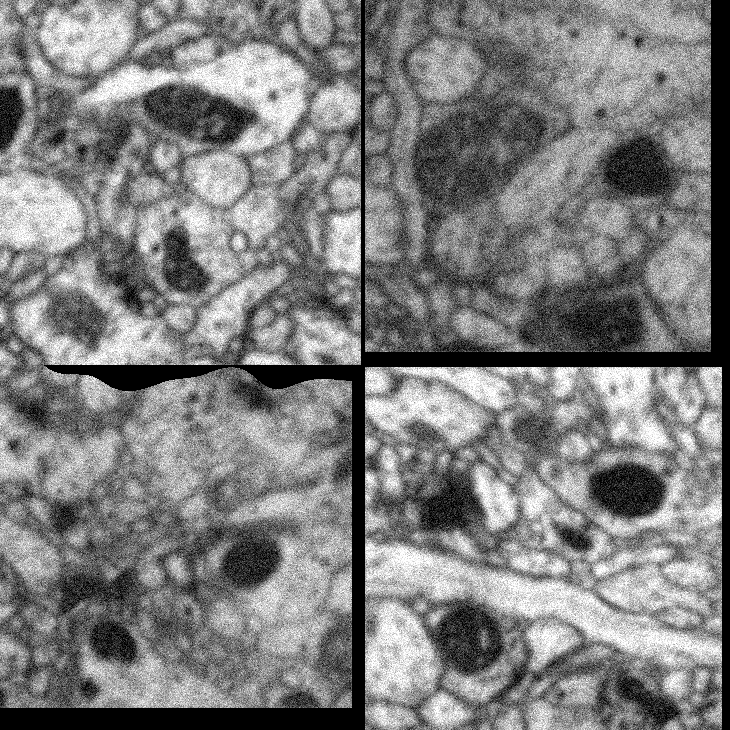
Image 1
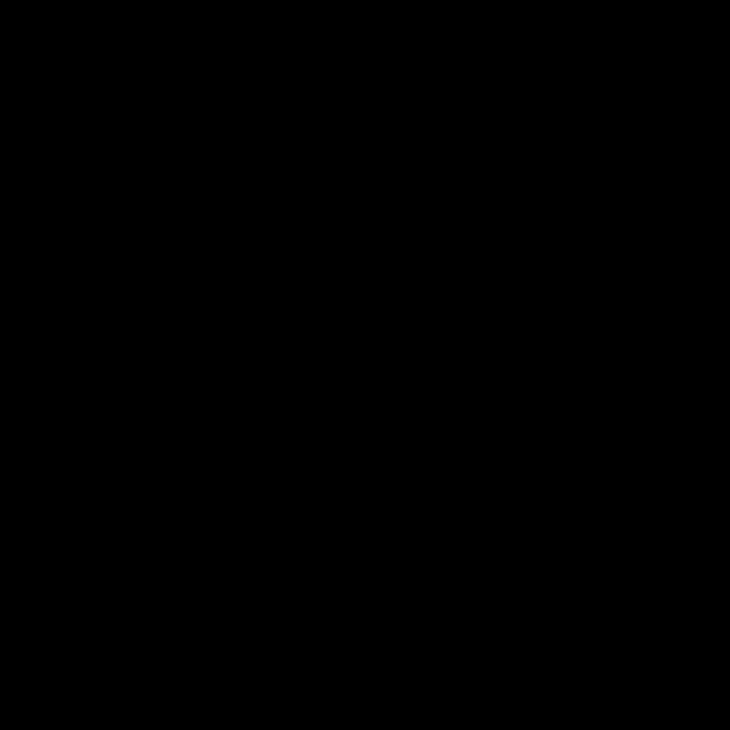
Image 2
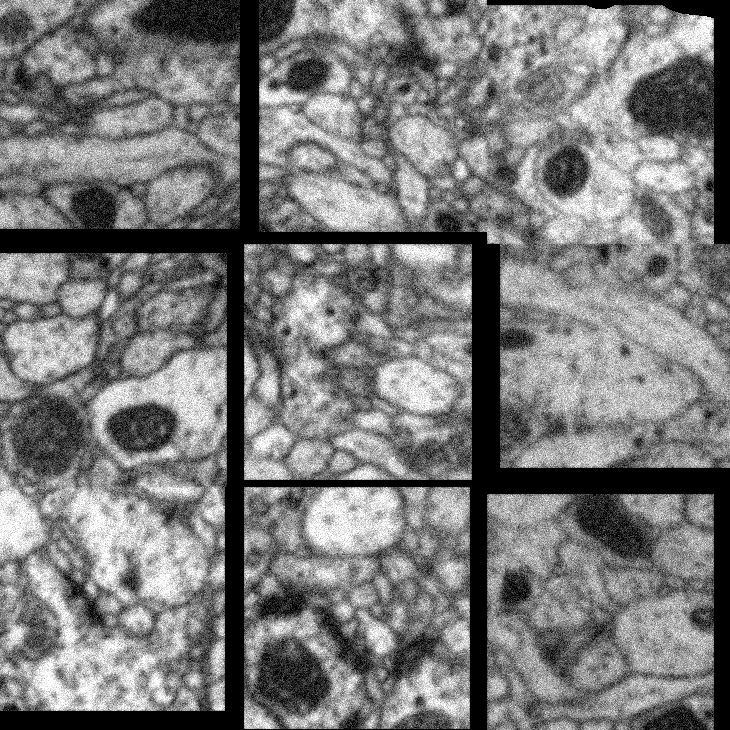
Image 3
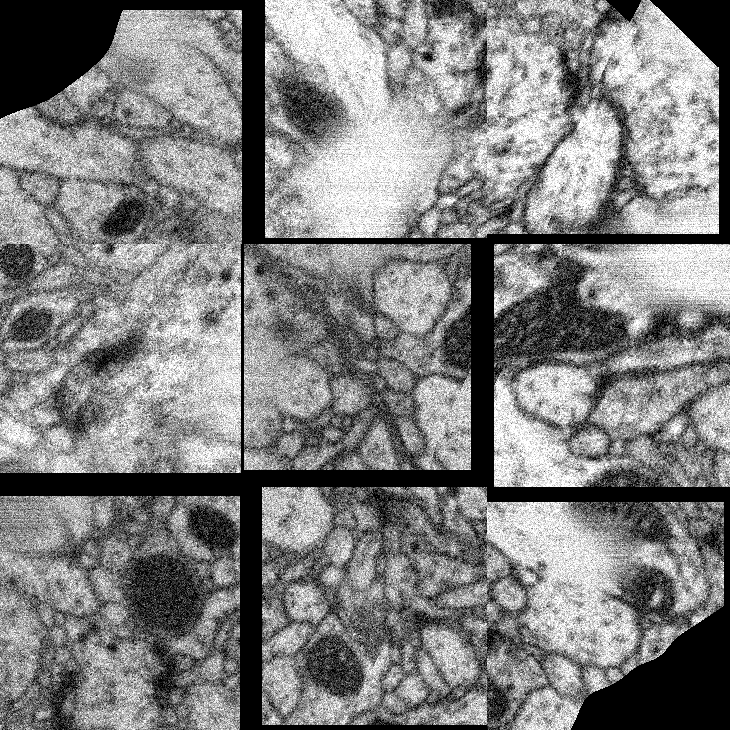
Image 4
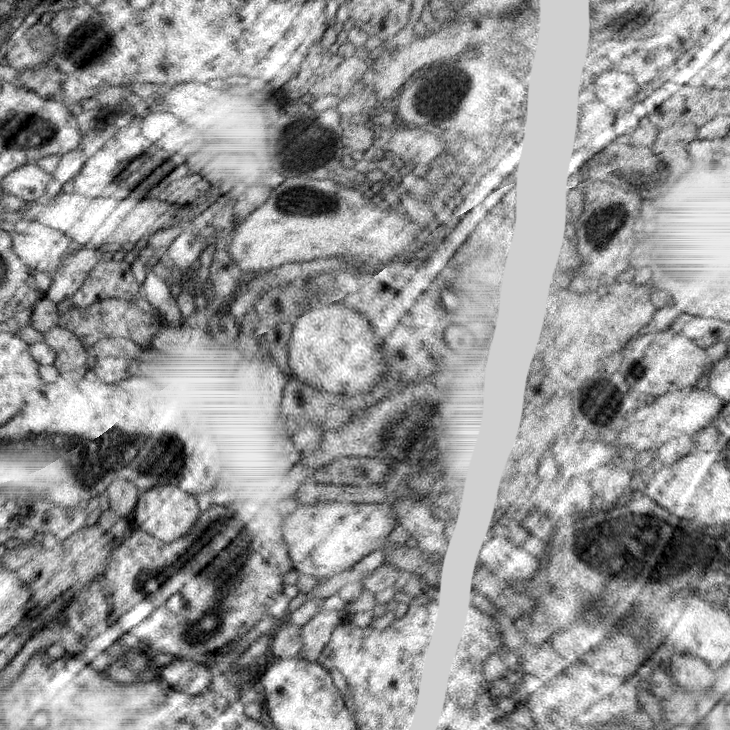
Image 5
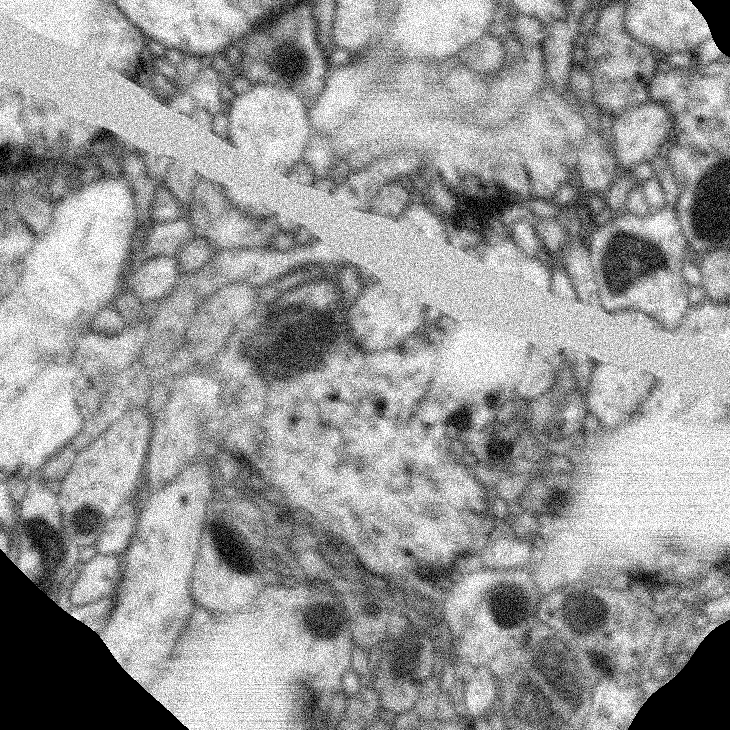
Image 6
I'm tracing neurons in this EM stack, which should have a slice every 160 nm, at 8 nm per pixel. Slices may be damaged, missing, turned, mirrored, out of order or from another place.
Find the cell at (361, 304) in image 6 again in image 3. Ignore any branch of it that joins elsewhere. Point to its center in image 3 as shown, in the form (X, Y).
(419, 388)

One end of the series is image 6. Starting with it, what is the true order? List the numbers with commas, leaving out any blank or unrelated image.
6, 4, 5, 1, 3

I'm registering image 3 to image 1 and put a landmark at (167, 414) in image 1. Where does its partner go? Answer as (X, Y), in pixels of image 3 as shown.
(498, 9)

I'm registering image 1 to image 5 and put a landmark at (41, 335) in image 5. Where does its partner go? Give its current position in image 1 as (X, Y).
(498, 725)

